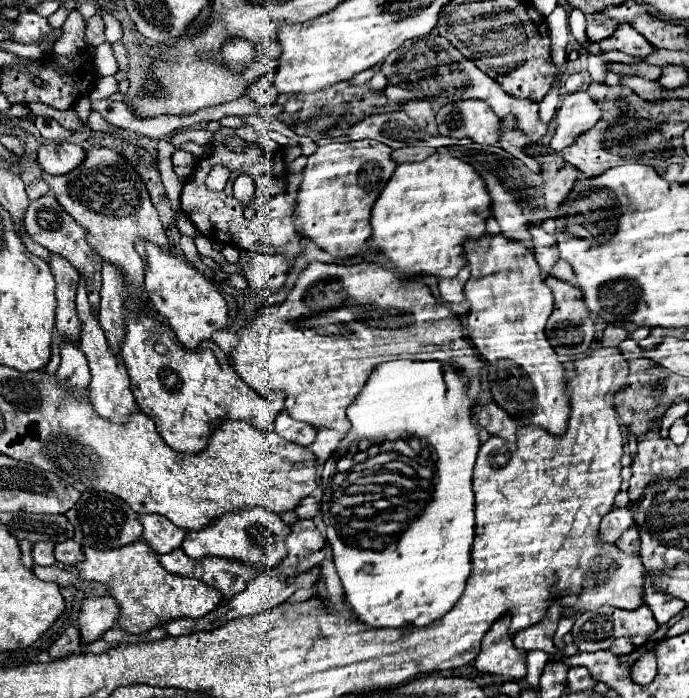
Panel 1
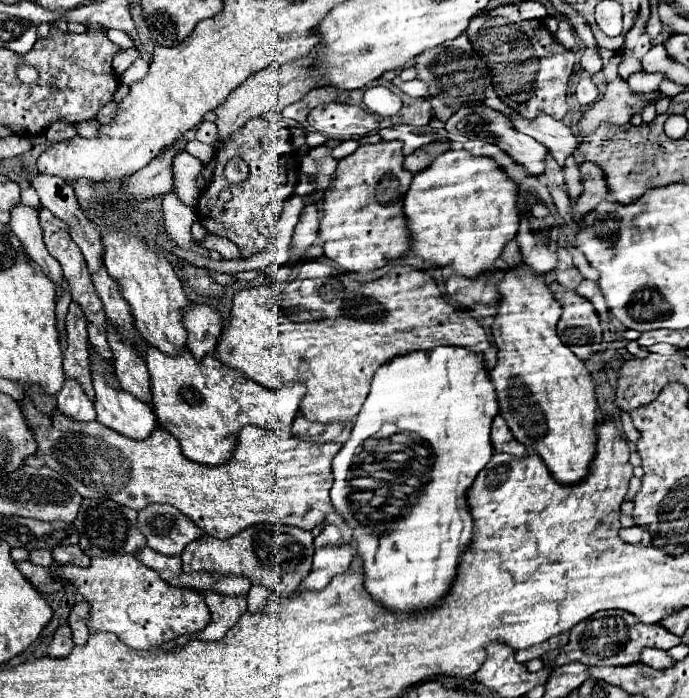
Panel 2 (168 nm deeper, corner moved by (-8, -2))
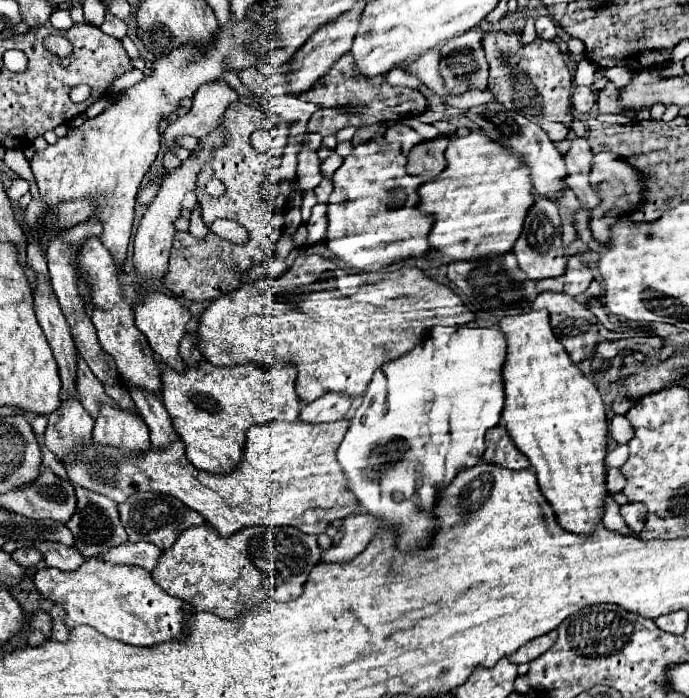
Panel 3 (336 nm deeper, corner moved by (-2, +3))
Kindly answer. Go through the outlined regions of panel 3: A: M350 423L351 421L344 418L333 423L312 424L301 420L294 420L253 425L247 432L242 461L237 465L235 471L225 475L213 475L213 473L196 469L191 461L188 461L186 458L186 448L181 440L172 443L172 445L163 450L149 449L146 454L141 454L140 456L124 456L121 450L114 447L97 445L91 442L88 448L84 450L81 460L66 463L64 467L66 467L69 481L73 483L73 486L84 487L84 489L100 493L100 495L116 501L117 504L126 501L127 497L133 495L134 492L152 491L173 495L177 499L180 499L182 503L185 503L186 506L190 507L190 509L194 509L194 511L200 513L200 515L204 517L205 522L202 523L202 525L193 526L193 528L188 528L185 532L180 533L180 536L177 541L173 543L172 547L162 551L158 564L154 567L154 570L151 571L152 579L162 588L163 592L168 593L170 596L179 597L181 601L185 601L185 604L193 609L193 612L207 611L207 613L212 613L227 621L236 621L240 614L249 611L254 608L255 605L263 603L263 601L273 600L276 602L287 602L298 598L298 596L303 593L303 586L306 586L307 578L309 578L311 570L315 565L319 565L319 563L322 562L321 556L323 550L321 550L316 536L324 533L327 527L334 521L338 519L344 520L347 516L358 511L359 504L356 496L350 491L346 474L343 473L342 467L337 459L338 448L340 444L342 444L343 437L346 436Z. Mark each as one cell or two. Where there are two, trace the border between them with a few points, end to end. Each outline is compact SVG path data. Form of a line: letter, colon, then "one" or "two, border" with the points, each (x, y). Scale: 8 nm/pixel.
A: two, border (205, 522), (222, 536), (229, 536), (245, 526), (253, 525), (294, 526), (315, 536)

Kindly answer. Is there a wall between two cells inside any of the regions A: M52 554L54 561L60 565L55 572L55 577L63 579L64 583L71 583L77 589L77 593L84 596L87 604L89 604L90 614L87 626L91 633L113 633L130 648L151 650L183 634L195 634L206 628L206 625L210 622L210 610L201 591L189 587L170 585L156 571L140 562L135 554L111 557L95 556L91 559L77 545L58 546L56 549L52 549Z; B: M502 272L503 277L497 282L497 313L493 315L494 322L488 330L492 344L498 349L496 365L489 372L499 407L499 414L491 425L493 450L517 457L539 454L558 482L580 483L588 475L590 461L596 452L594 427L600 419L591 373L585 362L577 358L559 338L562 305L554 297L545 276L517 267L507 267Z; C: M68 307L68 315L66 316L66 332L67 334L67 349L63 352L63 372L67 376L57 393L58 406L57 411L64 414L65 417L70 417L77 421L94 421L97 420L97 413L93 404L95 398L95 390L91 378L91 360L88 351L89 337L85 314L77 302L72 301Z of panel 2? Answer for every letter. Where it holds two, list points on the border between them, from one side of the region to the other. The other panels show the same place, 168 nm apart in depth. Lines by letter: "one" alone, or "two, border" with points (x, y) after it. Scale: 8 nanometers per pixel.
A: two, border (91, 559), (85, 566), (71, 563), (60, 565)
B: two, border (499, 412), (515, 439), (530, 452)
C: two, border (67, 378), (75, 379), (92, 401)

